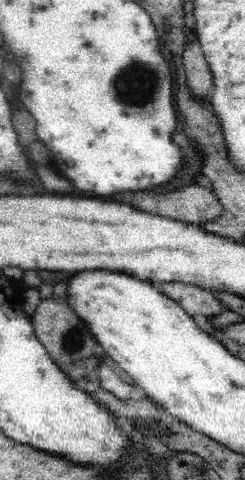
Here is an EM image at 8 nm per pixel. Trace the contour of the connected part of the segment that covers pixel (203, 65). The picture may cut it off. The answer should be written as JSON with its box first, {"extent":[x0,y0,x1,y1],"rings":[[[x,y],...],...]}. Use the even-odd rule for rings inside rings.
{"extent":[182,39,215,101],"rings":[[[198,39],[186,43],[182,60],[186,74],[186,85],[205,101],[215,90],[215,83],[213,83],[211,69],[205,61]]]}

